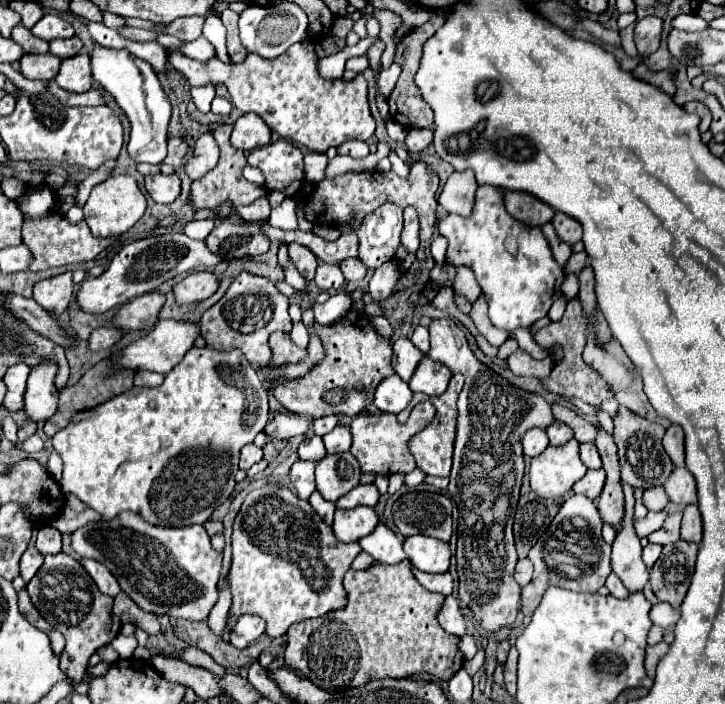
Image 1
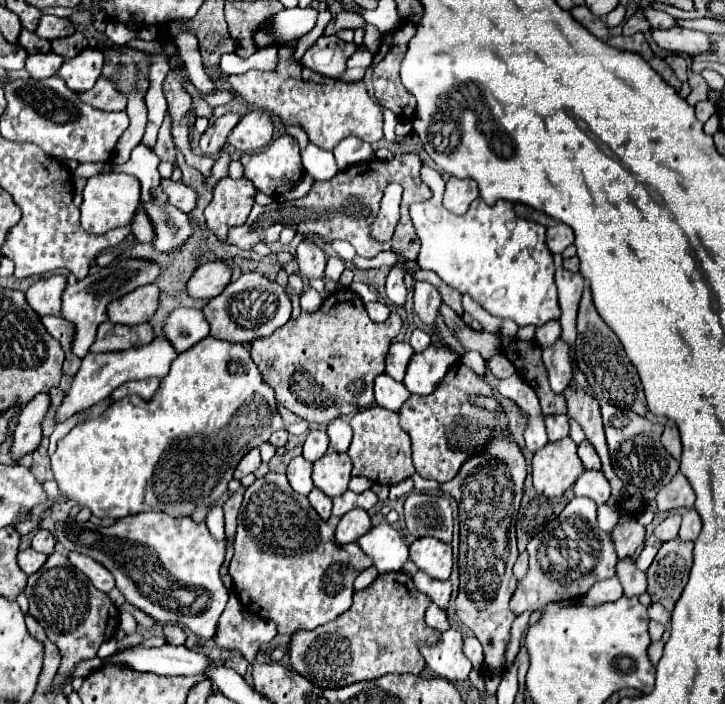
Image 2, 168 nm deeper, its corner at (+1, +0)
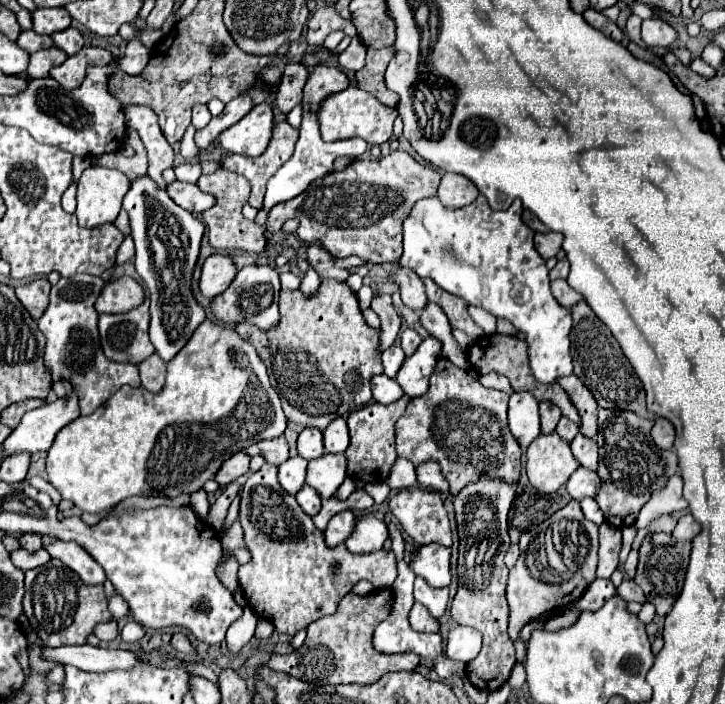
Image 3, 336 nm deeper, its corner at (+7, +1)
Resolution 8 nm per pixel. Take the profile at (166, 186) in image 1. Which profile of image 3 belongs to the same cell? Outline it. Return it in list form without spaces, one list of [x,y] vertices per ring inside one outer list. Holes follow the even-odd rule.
[[[174,181],[168,185],[168,195],[186,211],[190,213],[204,213],[206,209],[210,209],[216,199],[210,193],[204,193],[198,189],[198,185],[194,183],[182,183],[182,181]]]

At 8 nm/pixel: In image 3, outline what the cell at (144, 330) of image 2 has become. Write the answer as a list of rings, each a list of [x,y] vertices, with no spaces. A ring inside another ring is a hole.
[[[150,301],[128,313],[118,315],[100,315],[100,343],[108,359],[120,363],[142,363],[154,353],[154,345],[148,339],[148,313]]]

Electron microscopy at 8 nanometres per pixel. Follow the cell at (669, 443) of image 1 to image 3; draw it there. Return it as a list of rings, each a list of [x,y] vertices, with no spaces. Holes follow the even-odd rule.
[[[656,419],[654,427],[652,427],[652,441],[660,447],[660,449],[672,449],[674,445],[674,437],[676,437],[676,431],[674,431],[674,425],[668,421],[668,419]]]

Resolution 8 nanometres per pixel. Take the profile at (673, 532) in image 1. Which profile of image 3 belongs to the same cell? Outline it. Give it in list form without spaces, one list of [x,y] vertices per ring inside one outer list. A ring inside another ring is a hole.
[[[662,515],[662,517],[658,517],[658,519],[654,519],[646,529],[642,529],[642,531],[638,531],[636,533],[636,537],[634,537],[634,549],[638,549],[640,547],[640,543],[642,543],[642,539],[646,537],[646,535],[652,535],[652,533],[656,533],[656,531],[664,531],[664,533],[672,533],[674,531],[674,525],[676,525],[676,517],[674,515]]]

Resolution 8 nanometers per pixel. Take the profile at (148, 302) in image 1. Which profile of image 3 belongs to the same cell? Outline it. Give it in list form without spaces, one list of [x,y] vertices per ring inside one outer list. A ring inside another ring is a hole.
[[[118,277],[108,281],[102,287],[102,293],[96,301],[98,313],[126,313],[138,307],[144,301],[142,287],[132,277]]]

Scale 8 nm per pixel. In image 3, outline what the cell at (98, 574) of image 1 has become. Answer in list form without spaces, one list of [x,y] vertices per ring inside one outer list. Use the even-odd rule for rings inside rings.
[[[56,539],[50,545],[46,545],[46,551],[50,553],[50,557],[60,559],[74,573],[78,573],[78,577],[86,585],[100,585],[100,583],[104,583],[104,579],[106,579],[104,569],[82,547],[78,547],[74,541],[60,541],[60,539]]]

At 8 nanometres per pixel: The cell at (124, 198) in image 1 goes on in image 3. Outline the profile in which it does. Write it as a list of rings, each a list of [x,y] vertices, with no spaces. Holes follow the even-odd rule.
[[[88,167],[76,187],[76,217],[80,227],[100,227],[118,217],[130,181],[116,169]]]

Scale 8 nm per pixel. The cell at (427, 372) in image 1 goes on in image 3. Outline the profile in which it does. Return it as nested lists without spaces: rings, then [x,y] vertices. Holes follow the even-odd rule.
[[[426,337],[416,349],[416,353],[404,361],[396,375],[396,381],[400,383],[408,397],[420,397],[428,391],[428,379],[440,355],[442,343],[436,341],[434,337]]]

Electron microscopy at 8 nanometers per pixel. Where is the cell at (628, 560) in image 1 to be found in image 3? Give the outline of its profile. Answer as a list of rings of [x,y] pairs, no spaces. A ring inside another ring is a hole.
[[[626,579],[626,581],[622,581],[622,585],[618,587],[618,595],[624,599],[624,601],[636,601],[636,603],[646,603],[646,597],[644,597],[644,593],[642,593],[642,589],[634,583],[634,581],[630,581],[630,579]]]

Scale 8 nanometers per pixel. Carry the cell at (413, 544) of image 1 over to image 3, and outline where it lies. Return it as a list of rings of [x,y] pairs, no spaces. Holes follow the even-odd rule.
[[[424,545],[416,551],[410,567],[432,587],[448,587],[450,575],[450,549],[442,545]]]

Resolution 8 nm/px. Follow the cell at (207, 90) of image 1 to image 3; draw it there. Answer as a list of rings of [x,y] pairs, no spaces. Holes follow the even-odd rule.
[[[190,125],[190,129],[186,129],[186,133],[184,133],[182,141],[180,141],[180,155],[184,159],[190,159],[190,161],[200,153],[200,149],[194,143],[194,133],[196,133],[196,129]]]

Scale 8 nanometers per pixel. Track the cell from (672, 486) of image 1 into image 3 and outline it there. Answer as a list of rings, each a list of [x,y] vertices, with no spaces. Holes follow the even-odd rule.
[[[672,475],[662,489],[658,489],[658,491],[652,493],[652,499],[640,511],[634,527],[636,529],[644,529],[658,515],[682,513],[686,509],[688,509],[688,503],[682,497],[682,477],[680,475]]]

